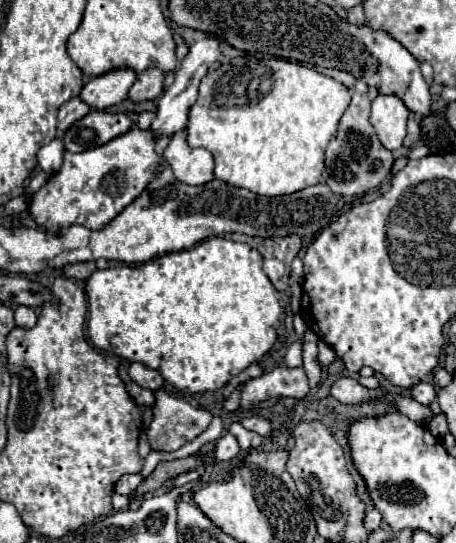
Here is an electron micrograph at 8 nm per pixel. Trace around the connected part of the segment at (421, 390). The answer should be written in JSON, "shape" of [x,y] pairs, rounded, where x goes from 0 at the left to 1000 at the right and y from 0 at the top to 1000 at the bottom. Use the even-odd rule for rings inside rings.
{"shape":[[[914,703],[906,715],[901,715],[901,729],[923,740],[923,744],[945,744],[958,729],[958,718],[945,703]]]}

